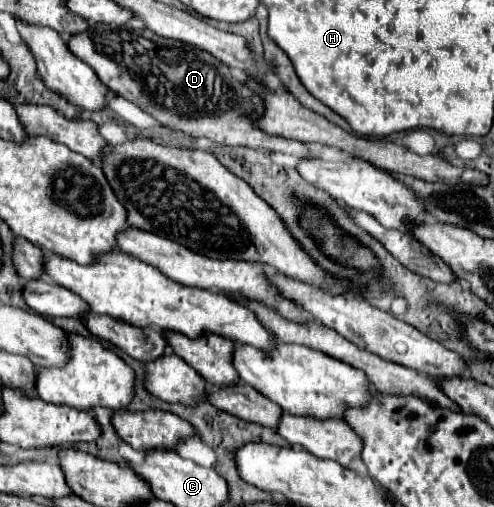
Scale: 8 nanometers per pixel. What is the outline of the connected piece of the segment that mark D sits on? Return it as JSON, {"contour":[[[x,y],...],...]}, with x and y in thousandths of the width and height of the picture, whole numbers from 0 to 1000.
{"contour":[[[182,47],[174,63],[142,75],[138,91],[190,134],[211,170],[283,209],[336,252],[364,256],[393,272],[413,268],[457,288],[534,292],[599,312],[632,312],[619,284],[518,252],[518,237],[534,225],[530,189],[498,166],[482,138],[462,134],[425,103],[328,75],[300,55],[243,55],[235,47]]]}

